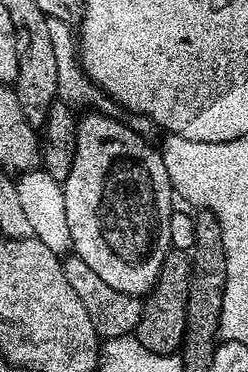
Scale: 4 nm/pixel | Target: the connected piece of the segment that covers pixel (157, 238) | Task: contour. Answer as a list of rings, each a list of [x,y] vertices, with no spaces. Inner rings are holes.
[[[86,113],[78,119],[78,136],[76,137],[76,153],[72,161],[72,169],[68,173],[64,189],[64,209],[68,209],[68,233],[70,234],[70,246],[73,254],[82,261],[85,261],[89,267],[105,282],[112,285],[113,289],[118,289],[121,293],[145,297],[156,285],[160,269],[164,265],[164,257],[172,250],[169,239],[169,221],[172,212],[170,198],[175,198],[176,192],[170,185],[168,169],[164,169],[162,152],[151,140],[140,137],[128,129],[121,118],[112,115],[103,115],[101,113]]]

